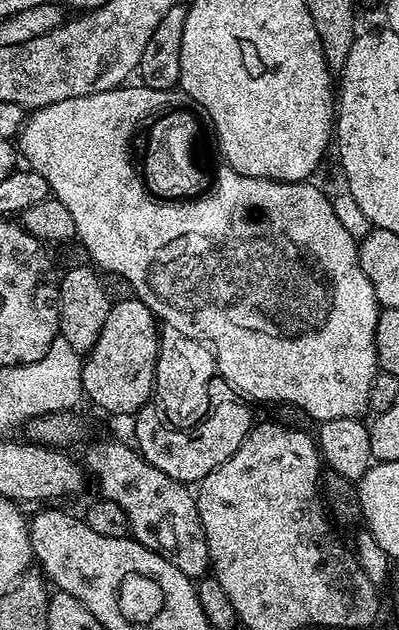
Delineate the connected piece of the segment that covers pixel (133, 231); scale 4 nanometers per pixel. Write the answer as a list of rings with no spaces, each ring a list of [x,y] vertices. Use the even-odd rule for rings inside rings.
[[[131,86],[110,88],[97,94],[85,94],[81,98],[65,98],[65,102],[53,102],[44,108],[34,109],[24,119],[23,129],[18,134],[18,155],[27,159],[26,167],[30,171],[40,172],[45,182],[49,182],[51,196],[65,202],[69,214],[73,214],[78,243],[86,248],[88,257],[92,261],[96,260],[94,263],[104,273],[112,272],[125,278],[129,286],[133,286],[134,299],[149,306],[149,310],[160,321],[171,320],[175,328],[183,328],[183,332],[191,332],[191,336],[203,336],[206,340],[212,340],[215,348],[219,348],[219,364],[223,364],[223,372],[227,372],[226,383],[237,391],[244,392],[239,394],[244,397],[252,396],[247,397],[252,401],[284,400],[285,403],[300,408],[305,415],[312,416],[315,422],[362,417],[362,412],[366,413],[369,408],[369,390],[373,386],[373,378],[380,371],[375,349],[375,331],[381,309],[373,294],[373,286],[369,286],[369,278],[365,278],[359,265],[356,237],[351,236],[349,230],[341,226],[337,214],[333,214],[332,197],[326,196],[315,182],[249,178],[233,170],[219,176],[219,188],[215,188],[215,196],[211,196],[211,200],[199,200],[199,204],[155,204],[155,200],[147,200],[147,196],[143,196],[143,188],[139,188],[139,180],[135,180],[135,172],[131,172],[131,164],[127,164],[127,132],[135,129],[137,117],[148,113],[151,107],[157,110],[160,105],[178,105],[184,97],[175,90],[155,92],[142,86],[136,88],[136,92]]]

